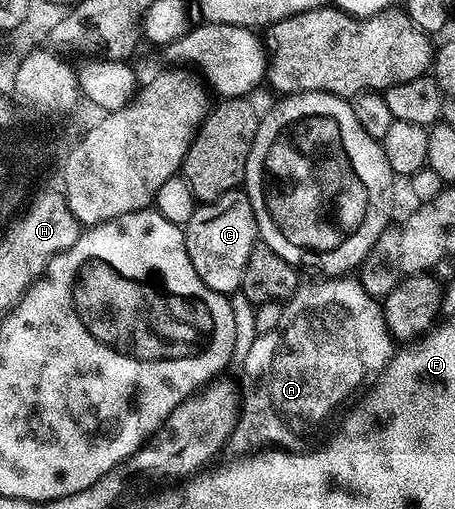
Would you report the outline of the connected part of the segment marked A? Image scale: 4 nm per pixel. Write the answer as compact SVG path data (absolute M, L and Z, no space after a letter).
M322 278L319 279L319 281L319 284L303 283L298 291L295 292L289 300L285 301L282 317L280 318L280 326L268 334L255 336L252 346L248 350L248 358L244 358L244 362L240 366L242 380L240 379L238 421L228 441L229 451L234 451L235 453L233 455L235 457L241 458L247 454L253 453L255 450L302 450L307 446L313 445L315 443L313 440L317 438L318 431L325 426L326 419L334 415L337 417L339 415L338 407L340 407L349 396L355 395L354 397L357 397L363 389L373 385L375 381L381 377L382 371L384 371L386 365L390 363L390 357L393 356L396 351L395 341L390 335L390 331L386 325L386 319L382 313L382 304L379 303L377 299L369 296L369 294L365 292L364 286L359 284L357 279Z

